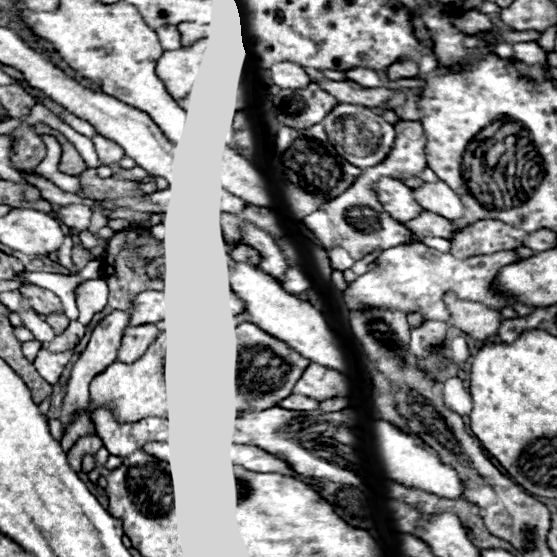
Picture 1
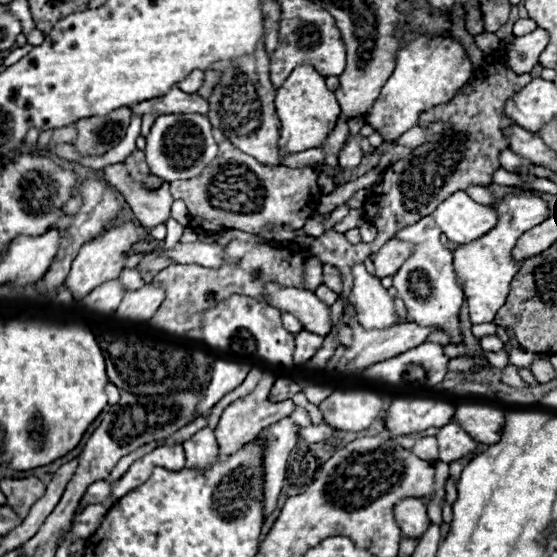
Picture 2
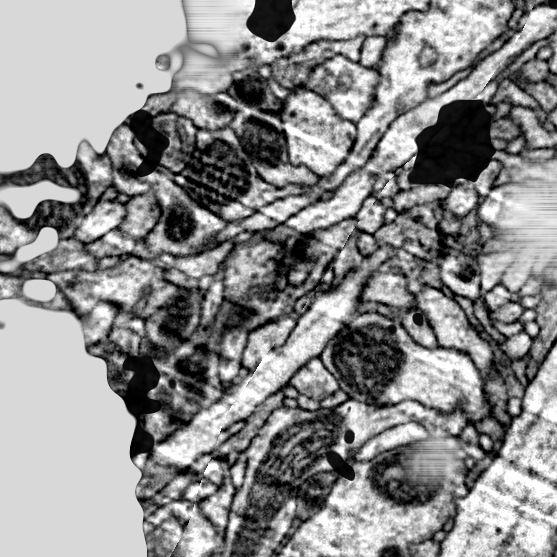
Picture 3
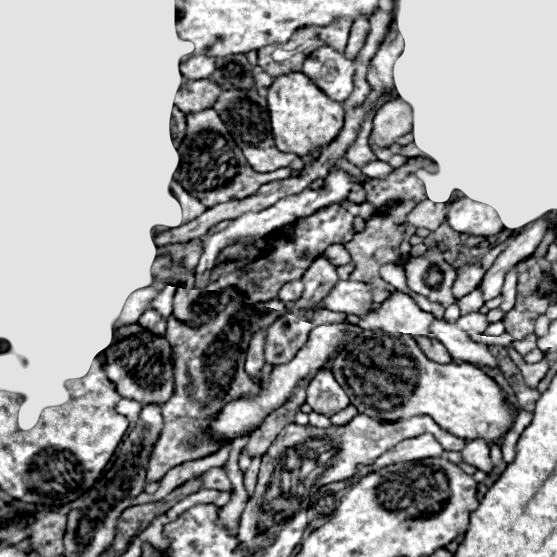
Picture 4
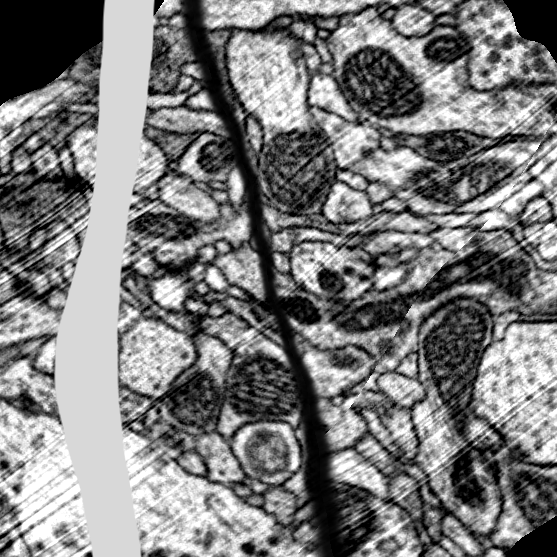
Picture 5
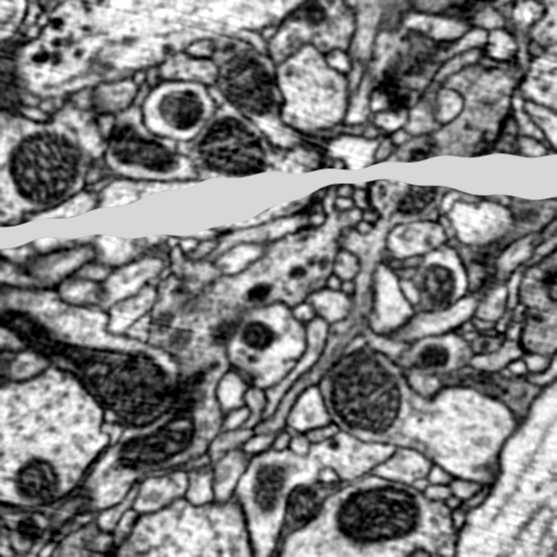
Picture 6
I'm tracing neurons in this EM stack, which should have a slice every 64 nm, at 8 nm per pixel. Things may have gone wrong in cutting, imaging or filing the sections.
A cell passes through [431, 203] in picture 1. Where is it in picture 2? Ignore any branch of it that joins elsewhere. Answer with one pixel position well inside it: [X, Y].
[24, 260]

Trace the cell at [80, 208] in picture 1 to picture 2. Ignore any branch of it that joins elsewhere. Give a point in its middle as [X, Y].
[392, 256]

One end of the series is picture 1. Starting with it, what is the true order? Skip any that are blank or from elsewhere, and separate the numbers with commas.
1, 3, 4, 5, 6, 2

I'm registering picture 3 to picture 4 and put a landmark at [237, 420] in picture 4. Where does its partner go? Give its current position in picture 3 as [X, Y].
[210, 430]

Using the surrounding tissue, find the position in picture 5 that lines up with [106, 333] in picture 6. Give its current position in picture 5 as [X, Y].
[424, 394]

